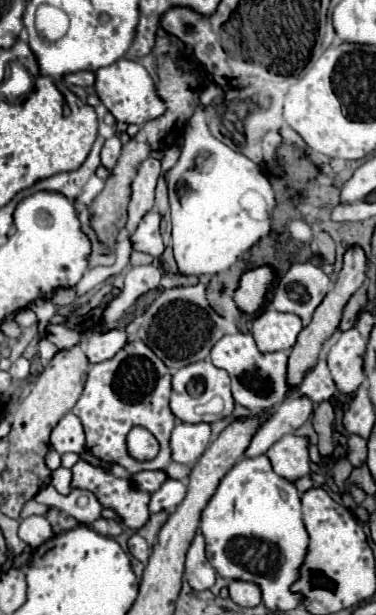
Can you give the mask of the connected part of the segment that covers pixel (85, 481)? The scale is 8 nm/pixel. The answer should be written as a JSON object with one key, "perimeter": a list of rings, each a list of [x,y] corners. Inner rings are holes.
{"perimeter":[[[78,461],[74,467],[72,467],[72,487],[78,487],[78,489],[88,489],[92,491],[98,501],[104,505],[104,507],[112,507],[120,517],[122,517],[122,523],[130,529],[140,529],[146,521],[148,521],[148,501],[150,501],[150,495],[144,493],[144,491],[138,491],[132,487],[130,483],[130,473],[124,471],[120,465],[112,465],[110,471],[106,471],[104,467],[92,467],[88,465],[86,461]]]}

